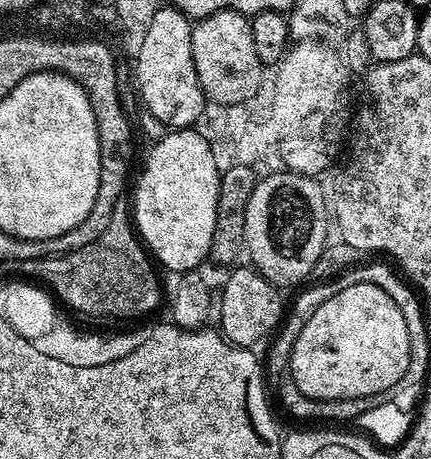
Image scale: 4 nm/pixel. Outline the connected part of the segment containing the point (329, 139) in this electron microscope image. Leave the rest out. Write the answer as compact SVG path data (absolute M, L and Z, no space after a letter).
M310 38L310 39L302 39L301 41L298 41L295 45L292 45L287 53L284 55L284 58L280 63L278 63L275 75L275 88L274 88L274 94L273 94L273 100L271 101L272 106L272 124L274 126L274 132L275 132L275 138L277 140L277 151L278 151L278 157L280 158L280 161L283 163L282 165L289 170L294 171L298 174L305 174L309 175L311 177L322 175L322 171L327 169L331 162L334 160L340 146L341 142L345 136L345 130L349 128L349 110L353 108L353 98L351 102L351 96L349 94L349 81L351 81L351 75L349 71L347 71L346 68L346 61L336 52L325 46L323 41Z

